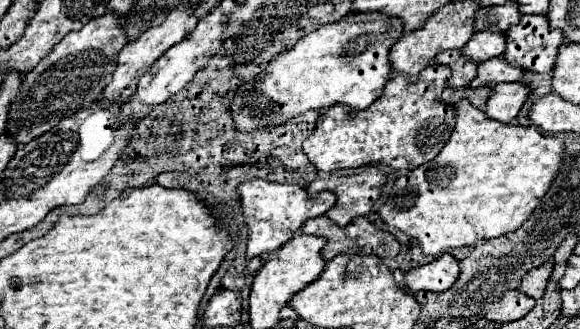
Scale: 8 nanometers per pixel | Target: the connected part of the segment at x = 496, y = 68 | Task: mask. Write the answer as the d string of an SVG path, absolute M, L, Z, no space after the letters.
M493 57L489 61L483 61L477 65L477 75L469 83L471 87L493 87L497 83L505 81L519 81L521 79L521 67L513 67L503 61L503 57Z

